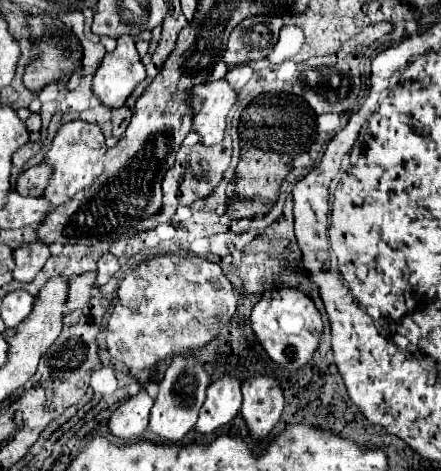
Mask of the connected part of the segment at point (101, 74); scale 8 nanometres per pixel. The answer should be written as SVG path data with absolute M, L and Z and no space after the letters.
M122 34L118 46L102 58L92 80L92 92L106 108L118 110L144 78L146 70L136 50L136 42L130 34Z

